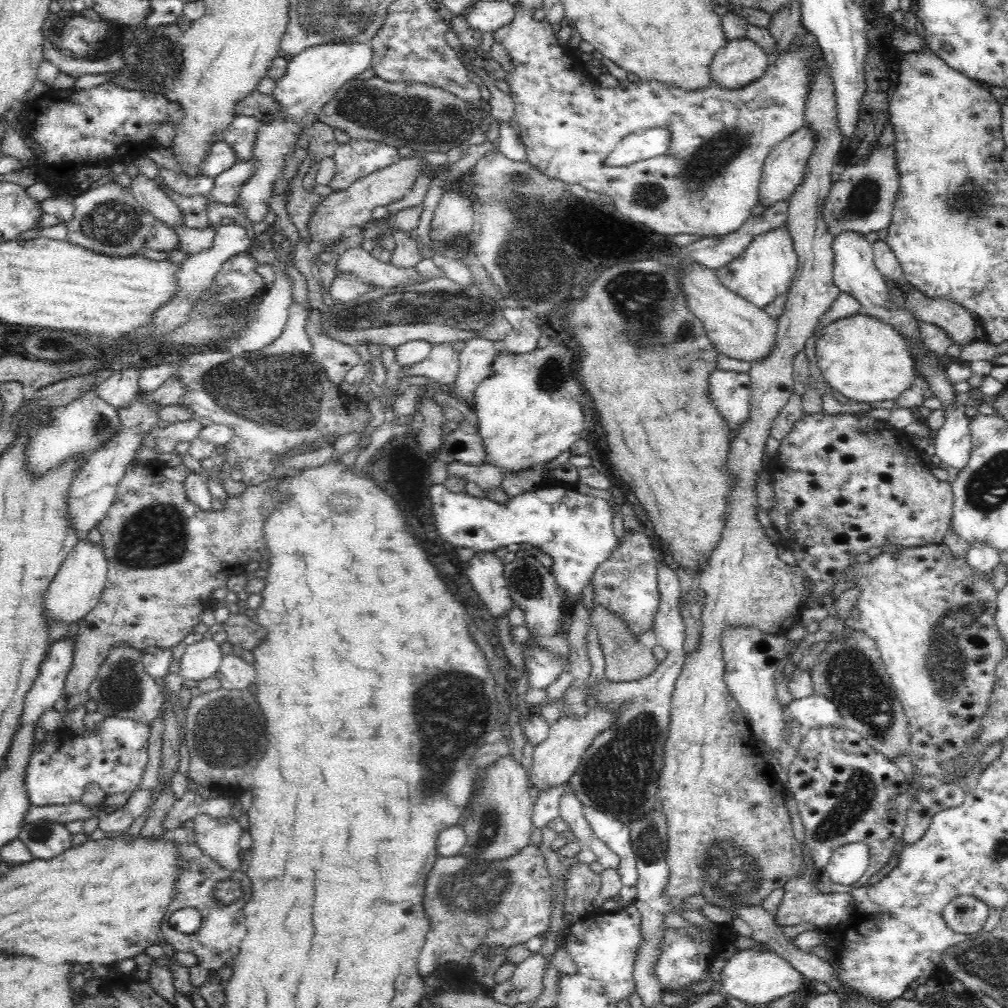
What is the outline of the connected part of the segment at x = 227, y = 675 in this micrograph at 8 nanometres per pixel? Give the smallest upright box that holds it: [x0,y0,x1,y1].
[216,655,255,692]

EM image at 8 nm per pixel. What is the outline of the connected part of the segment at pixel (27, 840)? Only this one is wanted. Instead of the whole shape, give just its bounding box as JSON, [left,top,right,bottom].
[17,821,73,860]

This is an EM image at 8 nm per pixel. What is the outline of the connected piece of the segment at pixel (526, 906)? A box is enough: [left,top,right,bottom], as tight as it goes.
[418,844,552,979]

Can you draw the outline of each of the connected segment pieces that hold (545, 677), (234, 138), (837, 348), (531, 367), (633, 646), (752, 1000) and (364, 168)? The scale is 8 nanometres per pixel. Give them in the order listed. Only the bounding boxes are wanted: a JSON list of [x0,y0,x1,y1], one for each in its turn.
[[525,647,564,688],[223,115,262,161],[815,312,917,402],[471,340,585,474],[588,604,659,683],[719,950,805,1005],[329,138,400,191]]

